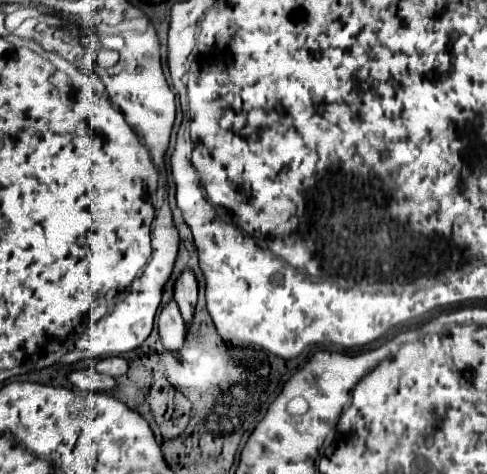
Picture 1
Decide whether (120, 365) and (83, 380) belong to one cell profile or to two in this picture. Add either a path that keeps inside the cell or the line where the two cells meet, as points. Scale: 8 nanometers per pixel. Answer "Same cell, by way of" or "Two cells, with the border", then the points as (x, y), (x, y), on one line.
Two cells, with the border (93, 366), (98, 373), (103, 373), (104, 375), (109, 375), (110, 377), (117, 378)

